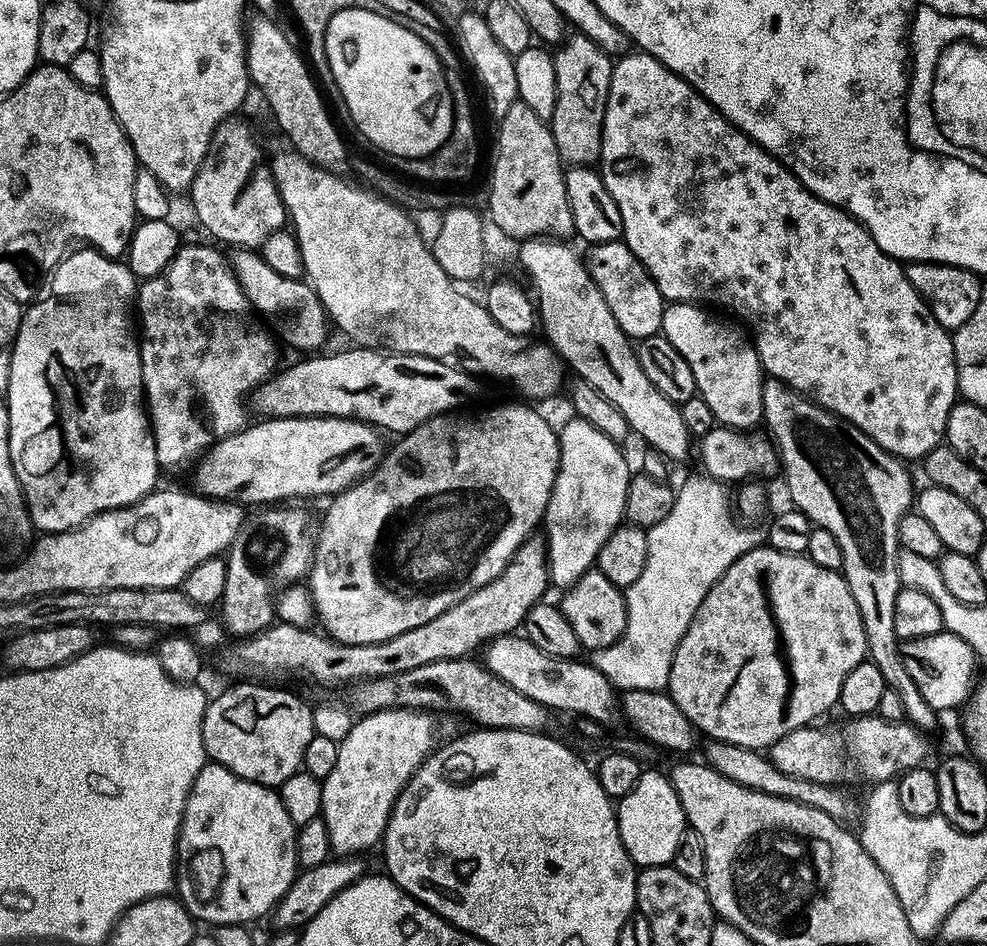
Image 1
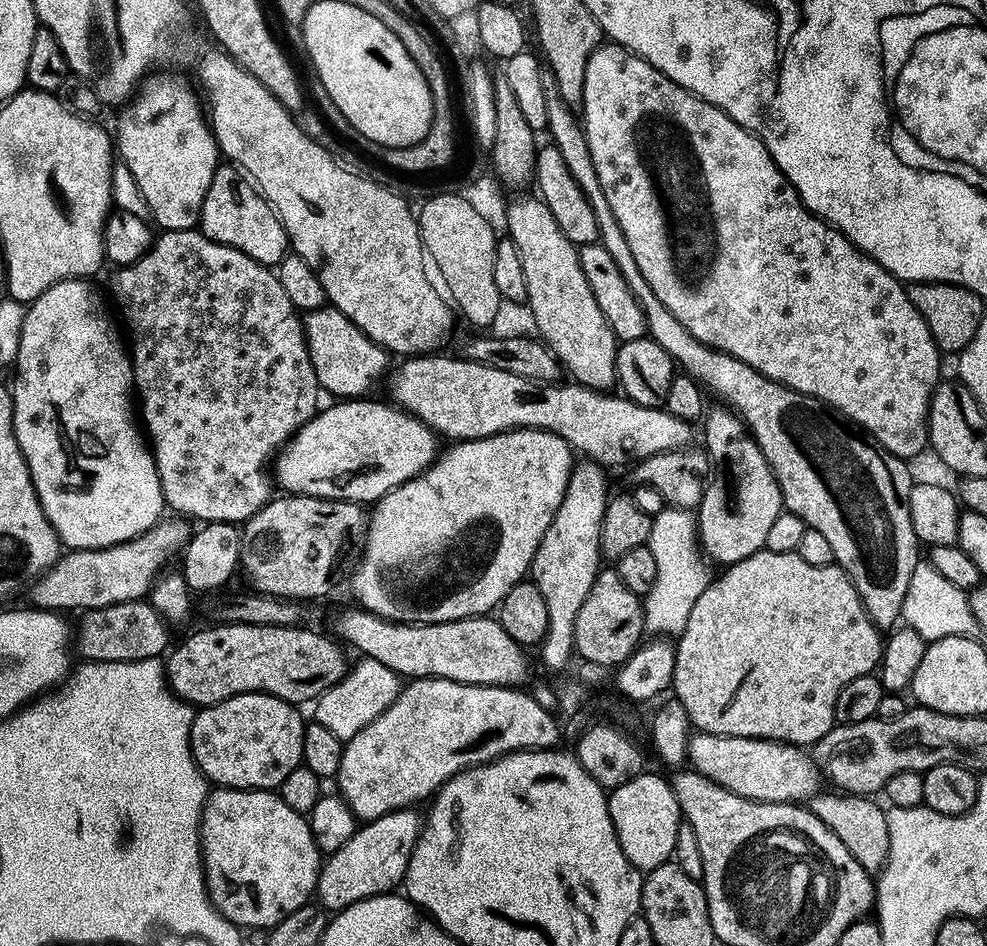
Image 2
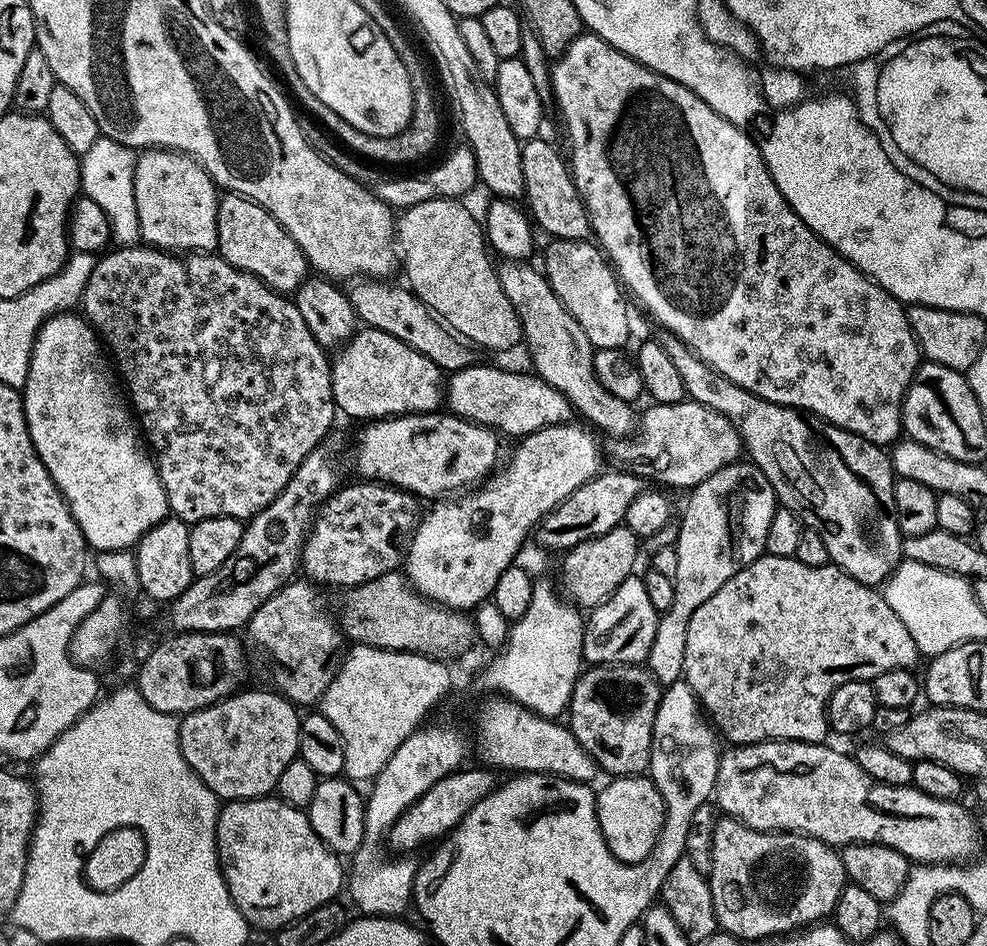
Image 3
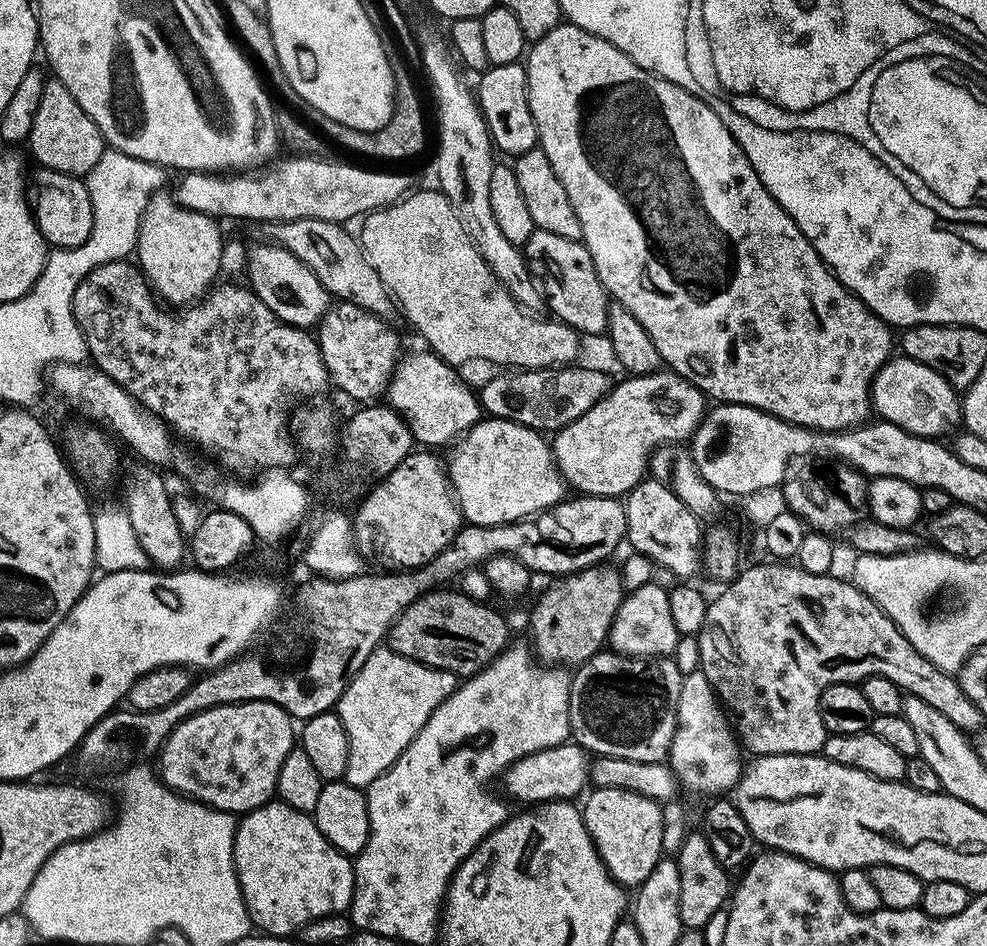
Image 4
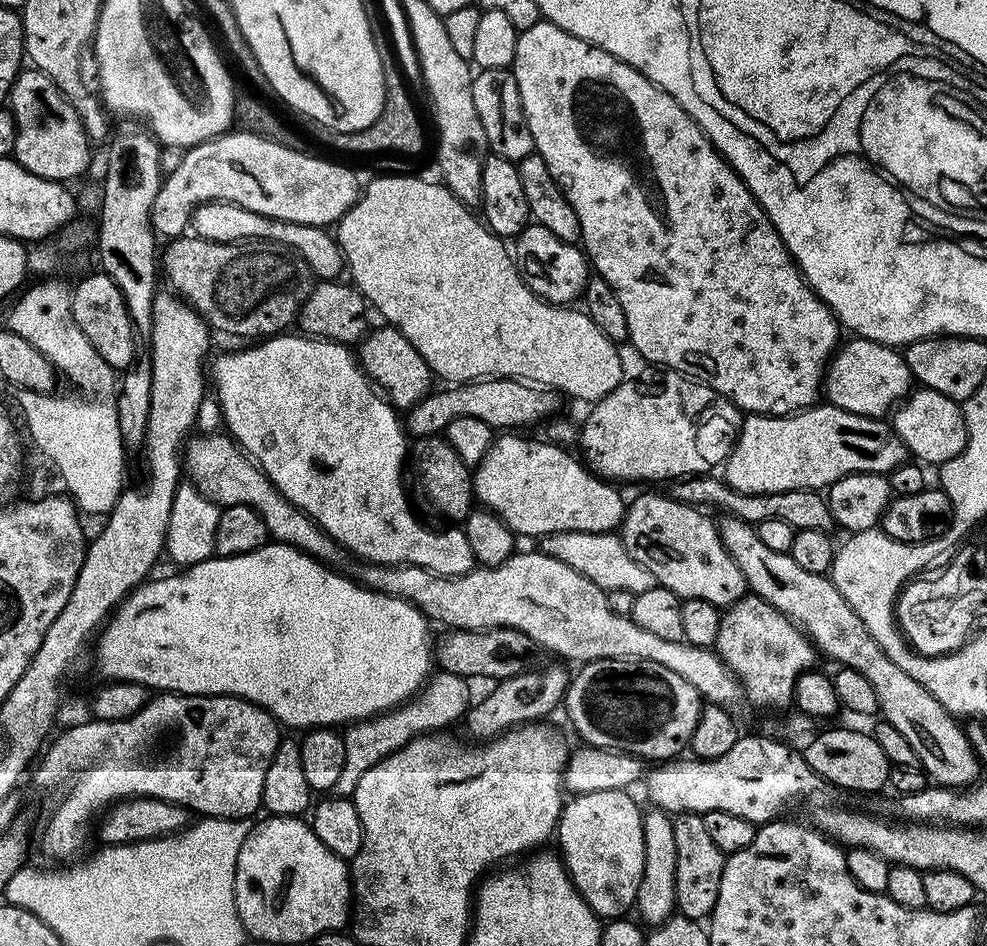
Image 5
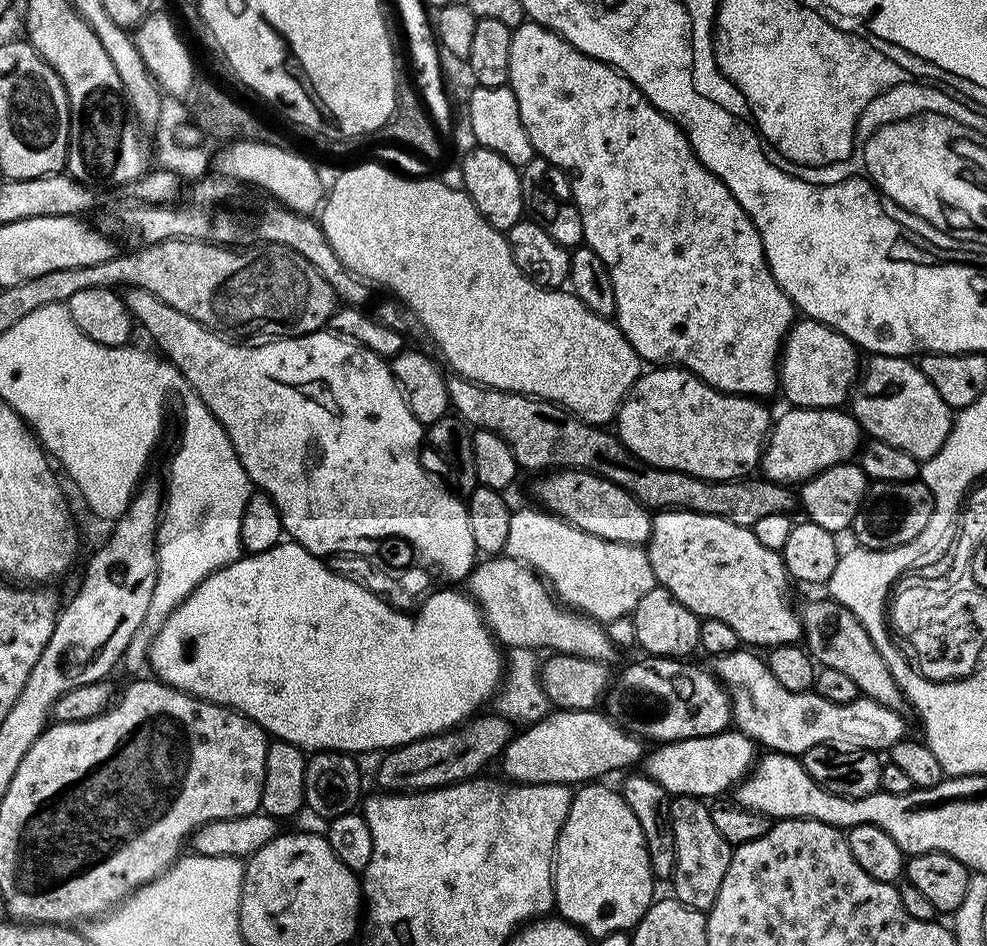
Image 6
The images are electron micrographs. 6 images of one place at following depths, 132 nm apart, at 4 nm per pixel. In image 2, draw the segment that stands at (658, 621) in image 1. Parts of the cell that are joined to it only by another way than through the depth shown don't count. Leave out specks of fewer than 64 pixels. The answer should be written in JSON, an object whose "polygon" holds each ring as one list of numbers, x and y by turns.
{"polygon":[[665,507,653,519,647,545,658,565,658,578,654,578,654,586,642,600,644,626,649,633,676,638,686,626,690,610,694,610,694,602,702,598,702,590,706,590,710,583,709,565,702,559,698,543,697,517,686,508]]}

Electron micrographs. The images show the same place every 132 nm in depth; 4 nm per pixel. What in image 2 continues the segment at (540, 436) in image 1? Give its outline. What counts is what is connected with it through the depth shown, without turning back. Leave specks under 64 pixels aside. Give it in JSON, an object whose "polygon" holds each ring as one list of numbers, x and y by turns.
{"polygon":[[513,428,510,432,499,432,486,438,461,440,448,447,452,448,445,452,443,449,423,474,398,485,371,505,366,520,368,534,364,538,364,557,352,576,352,592,363,611,373,612,382,620,394,620,398,624,445,624,451,620,467,620,470,616,482,616,499,609,506,594,510,594,515,584,529,575,534,554,550,522,554,522,554,514,566,494,568,479,574,467,573,449,560,436,544,432,541,428]]}

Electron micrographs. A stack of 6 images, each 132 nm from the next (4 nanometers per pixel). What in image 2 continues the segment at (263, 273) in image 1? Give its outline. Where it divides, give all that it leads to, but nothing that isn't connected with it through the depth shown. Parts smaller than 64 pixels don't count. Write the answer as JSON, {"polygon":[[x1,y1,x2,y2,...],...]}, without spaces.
{"polygon":[[325,306,315,308,303,317,304,337,308,343,308,353,310,362,316,371,316,377,321,389,328,392,332,398,364,398,375,386,376,380,380,380,389,371,389,353,383,348,379,348,373,340,368,339,336,308]]}

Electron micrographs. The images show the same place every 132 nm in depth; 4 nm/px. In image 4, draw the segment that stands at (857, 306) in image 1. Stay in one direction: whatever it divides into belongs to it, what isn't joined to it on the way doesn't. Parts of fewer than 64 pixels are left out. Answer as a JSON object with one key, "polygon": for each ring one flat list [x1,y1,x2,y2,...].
{"polygon":[[561,22,557,28,550,30,550,34,535,41,527,49,526,67,528,101,530,114,534,114,538,147,544,151,546,158,550,158,554,174,558,174,558,182,562,182,570,198,570,206,574,206,574,214,578,214,578,222,582,222,582,243,590,250,590,258,594,258,594,270,598,270,598,278,609,297,630,310,630,314,642,322,646,334,654,338,661,361,699,388,705,397,712,399,713,396,713,401,756,407,788,424,822,432,843,432,846,428,858,428,865,423,870,416,872,379,882,365,894,356,893,329,885,320,874,315,824,263,794,218,790,218,790,214,786,214,786,210,782,210,782,206,778,206,776,199,768,193,766,186,762,186,754,166,750,166,746,154,736,145,736,139,711,106,682,86,639,68,625,52,582,30,577,24]]}

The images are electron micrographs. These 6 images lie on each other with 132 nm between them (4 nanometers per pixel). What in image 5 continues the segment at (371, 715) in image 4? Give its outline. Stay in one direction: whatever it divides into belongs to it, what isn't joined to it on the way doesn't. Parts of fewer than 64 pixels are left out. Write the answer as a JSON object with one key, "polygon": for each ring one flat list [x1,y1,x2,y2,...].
{"polygon":[[440,672,424,686,423,690,407,704,393,709,391,713,381,714,370,720,357,721,343,735,346,746,346,761,342,768,342,776,335,783,333,793,350,798,356,792,362,774,372,769,389,754,401,750,409,741,423,734,441,731,454,720,463,719,472,704,469,681,452,672]]}

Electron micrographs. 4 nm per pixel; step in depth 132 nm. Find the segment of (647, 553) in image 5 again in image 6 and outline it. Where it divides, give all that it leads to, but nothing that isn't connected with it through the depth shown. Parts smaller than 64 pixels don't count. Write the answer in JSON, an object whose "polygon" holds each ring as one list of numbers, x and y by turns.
{"polygon":[[660,510,653,515,646,551,659,587,670,590,670,594,674,594,674,598,678,598,678,602,682,602,682,606,690,609,695,616,726,622,726,626,731,626,745,645,779,646,796,644,801,639,801,617,798,612,796,616,784,597,784,583,789,583,790,577,784,571,783,555,762,546,752,529,701,512]]}

